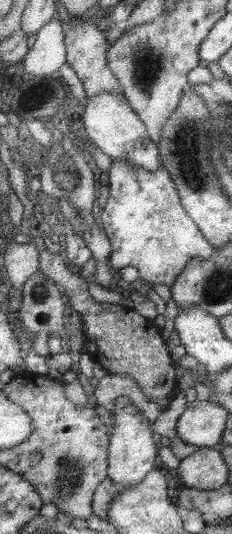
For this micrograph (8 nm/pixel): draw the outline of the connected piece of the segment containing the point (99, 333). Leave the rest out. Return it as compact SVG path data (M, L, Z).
M34 235L33 244L38 248L38 270L43 275L54 279L55 285L63 290L68 306L81 318L84 352L92 362L99 364L107 373L122 374L133 378L137 388L145 395L149 402L159 404L159 414L165 413L169 404L169 394L175 386L175 372L173 362L169 358L167 346L159 336L159 330L139 315L134 309L117 304L102 304L96 302L89 294L90 280L74 276L67 270L58 254L49 253L43 245L42 239Z

